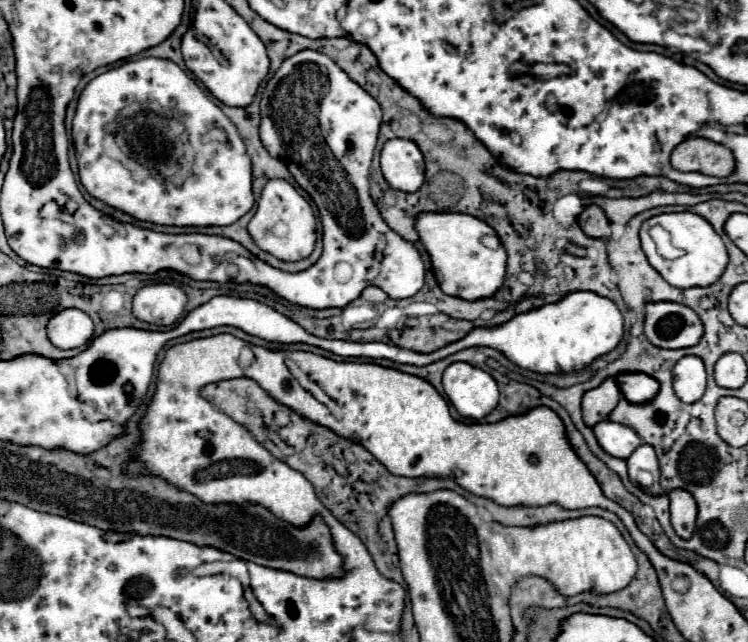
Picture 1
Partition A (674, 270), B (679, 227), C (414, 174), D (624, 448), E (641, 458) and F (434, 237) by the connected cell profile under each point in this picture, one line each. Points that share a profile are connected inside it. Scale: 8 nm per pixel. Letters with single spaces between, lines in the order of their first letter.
A B
C
D
E
F

